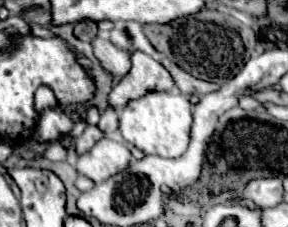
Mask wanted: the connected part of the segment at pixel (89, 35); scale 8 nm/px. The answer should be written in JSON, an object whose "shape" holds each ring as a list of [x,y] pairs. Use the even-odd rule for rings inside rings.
{"shape":[[[93,21],[75,23],[75,37],[81,41],[93,41],[97,37],[97,23]]]}

